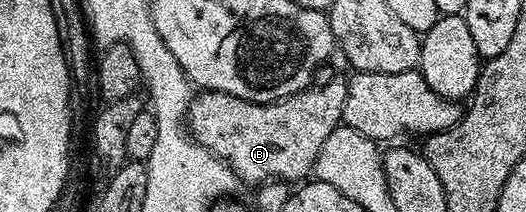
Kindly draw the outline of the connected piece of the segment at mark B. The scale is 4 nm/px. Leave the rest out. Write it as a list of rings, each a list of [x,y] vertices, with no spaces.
[[[337,77],[329,85],[310,85],[304,91],[273,103],[252,103],[227,93],[202,90],[192,96],[187,116],[187,131],[197,142],[208,143],[221,152],[224,160],[232,159],[234,167],[246,177],[247,185],[262,185],[270,181],[304,180],[312,172],[323,143],[333,130],[342,126],[343,105],[347,101],[347,82]]]

